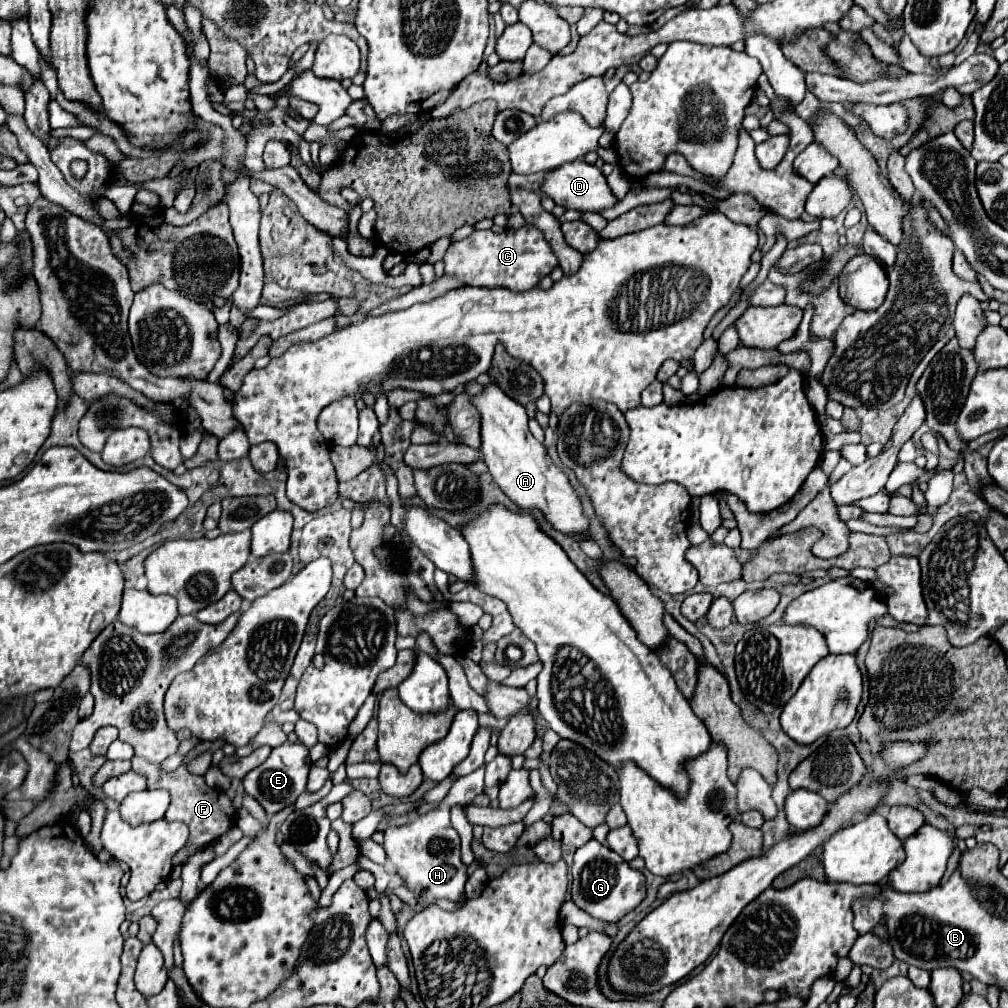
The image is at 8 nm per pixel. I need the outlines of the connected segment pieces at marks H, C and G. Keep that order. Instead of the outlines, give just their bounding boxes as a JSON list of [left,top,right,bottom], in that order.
[[385,765,485,909],[445,225,557,291],[571,839,645,923]]

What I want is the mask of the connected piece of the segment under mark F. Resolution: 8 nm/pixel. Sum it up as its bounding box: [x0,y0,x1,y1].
[131,757,235,865]

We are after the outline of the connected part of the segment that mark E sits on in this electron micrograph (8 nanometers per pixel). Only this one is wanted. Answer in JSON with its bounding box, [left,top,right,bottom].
[243,743,311,815]

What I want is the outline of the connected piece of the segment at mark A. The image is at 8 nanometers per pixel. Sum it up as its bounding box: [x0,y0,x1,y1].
[471,383,589,535]

